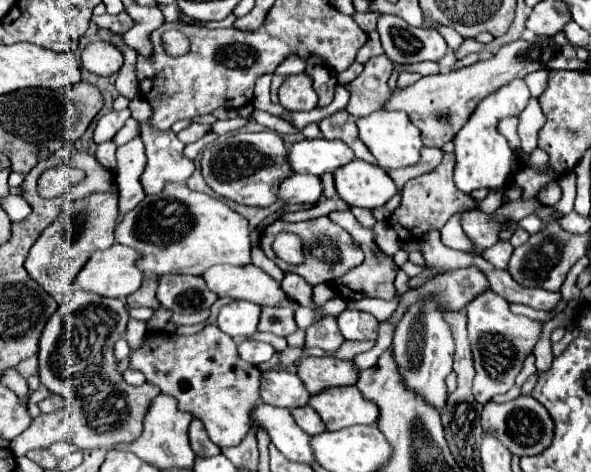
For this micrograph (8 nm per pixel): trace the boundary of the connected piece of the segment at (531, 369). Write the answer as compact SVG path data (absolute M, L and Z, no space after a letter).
M529 353L529 355L525 357L523 371L517 375L517 385L523 385L523 383L525 383L525 379L527 379L531 373L535 373L535 371L537 371L537 367L535 367L535 355L533 355L533 353Z

